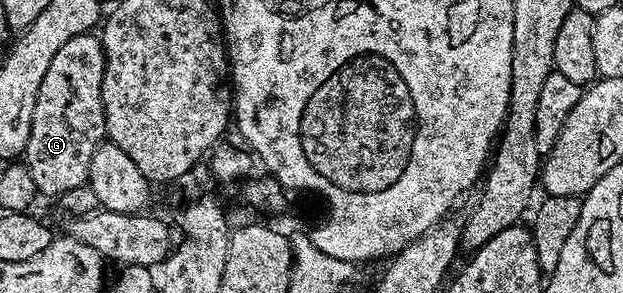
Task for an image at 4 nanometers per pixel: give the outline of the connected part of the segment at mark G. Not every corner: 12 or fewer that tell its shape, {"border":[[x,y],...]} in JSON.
{"border":[[103,41],[57,49],[25,152],[40,196],[87,183],[107,133]]}

